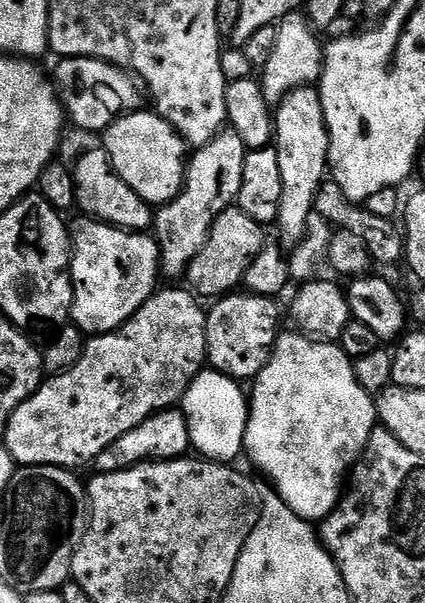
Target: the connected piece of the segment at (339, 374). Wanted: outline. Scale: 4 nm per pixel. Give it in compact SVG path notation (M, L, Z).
M292 331L293 333L282 332L278 336L271 359L267 363L267 367L263 367L263 371L256 377L255 389L251 400L249 401L249 422L245 428L245 447L244 452L249 453L249 457L269 476L271 484L277 488L276 496L280 500L285 501L287 507L291 507L291 511L295 511L295 515L299 515L311 523L320 523L333 512L337 502L343 496L343 478L357 464L361 452L367 447L369 436L372 435L374 429L378 428L379 418L377 416L377 402L374 394L365 390L361 384L355 379L355 371L353 370L353 361L344 352L340 344L326 343L311 337L306 337L300 331Z

